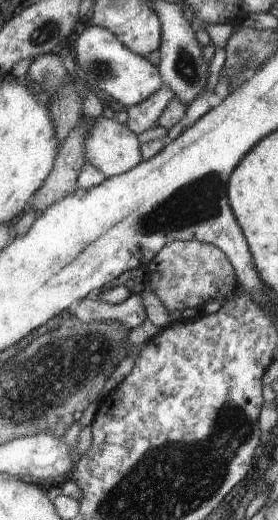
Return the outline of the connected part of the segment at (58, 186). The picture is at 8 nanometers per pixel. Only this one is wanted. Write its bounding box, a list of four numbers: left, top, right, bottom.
[27,112,92,216]

